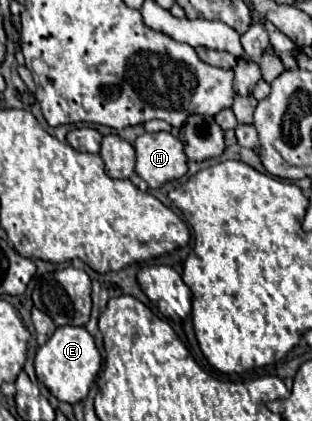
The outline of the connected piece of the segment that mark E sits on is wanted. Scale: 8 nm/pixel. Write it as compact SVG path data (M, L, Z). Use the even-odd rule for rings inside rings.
M66 325L58 327L54 335L38 349L34 359L34 369L38 381L60 401L66 403L78 403L82 401L98 371L102 365L102 357L94 345L94 337L86 331L86 327L76 327L76 325Z

